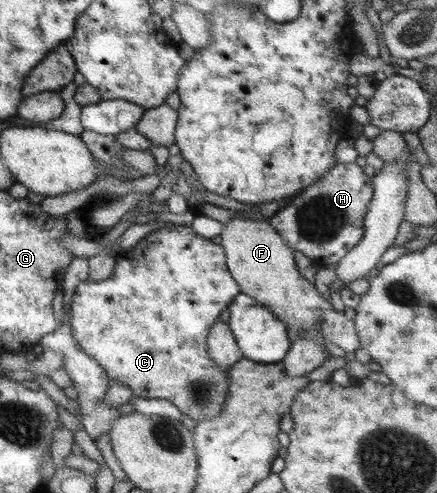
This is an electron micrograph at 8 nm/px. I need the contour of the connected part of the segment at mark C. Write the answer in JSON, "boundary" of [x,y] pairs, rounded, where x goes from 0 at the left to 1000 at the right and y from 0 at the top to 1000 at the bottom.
{"boundary":[[[384,454],[384,458],[366,462],[366,467],[343,471],[302,507],[284,507],[268,513],[261,552],[243,562],[243,568],[206,568],[201,562],[195,570],[185,570],[165,600],[165,621],[160,621],[156,637],[149,633],[151,643],[146,641],[144,653],[156,649],[167,686],[181,694],[188,712],[245,757],[249,769],[275,771],[275,775],[288,779],[300,787],[307,803],[384,811],[403,822],[421,844],[430,844],[451,856],[462,856],[471,846],[481,850],[481,846],[503,838],[503,830],[517,817],[517,793],[522,793],[522,777],[526,777],[519,767],[519,751],[499,748],[476,724],[476,698],[469,688],[478,677],[481,665],[501,649],[506,633],[524,625],[535,604],[549,594],[551,586],[545,582],[545,572],[535,568],[522,548],[513,505],[501,495],[485,491],[483,485],[453,479],[435,458]]]}

